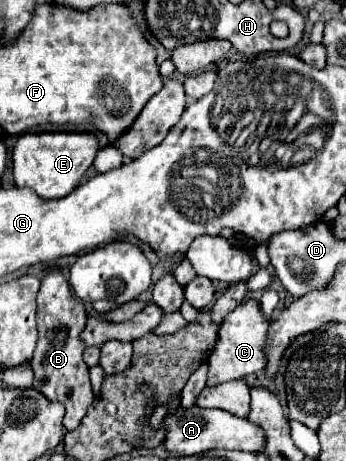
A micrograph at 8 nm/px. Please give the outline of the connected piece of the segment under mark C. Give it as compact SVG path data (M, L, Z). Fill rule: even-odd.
M246 299L242 301L236 309L226 313L220 333L218 333L218 343L214 353L208 357L208 381L206 385L218 385L222 381L232 381L232 379L244 379L250 373L258 373L266 367L266 339L270 331L270 319L262 315L262 307L258 307L256 299Z

